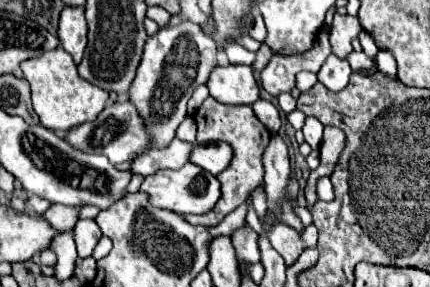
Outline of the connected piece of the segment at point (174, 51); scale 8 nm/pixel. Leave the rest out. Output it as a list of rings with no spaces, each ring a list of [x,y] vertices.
[[[180,23],[176,27],[166,25],[158,31],[158,35],[148,37],[140,67],[136,69],[136,77],[132,81],[132,87],[128,89],[128,101],[138,109],[140,119],[144,121],[144,127],[148,127],[148,133],[152,135],[148,147],[142,153],[146,153],[150,149],[164,149],[172,143],[172,139],[176,137],[178,125],[186,117],[186,103],[188,103],[192,91],[198,85],[208,81],[208,75],[212,73],[214,67],[216,67],[216,45],[210,37],[206,37],[202,33],[200,25],[196,25],[196,23]]]

